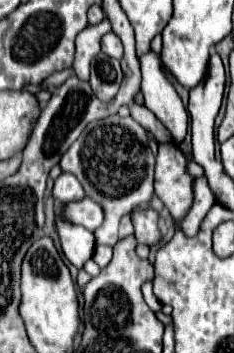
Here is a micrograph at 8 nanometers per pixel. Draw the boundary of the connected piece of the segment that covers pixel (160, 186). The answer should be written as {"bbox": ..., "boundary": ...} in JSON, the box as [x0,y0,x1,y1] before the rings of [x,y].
{"bbox":[155,143,193,219],"boundary":[[[161,143],[155,167],[155,195],[165,203],[175,219],[183,217],[191,205],[191,181],[193,177],[185,171],[187,157],[177,149],[175,143]]]}

